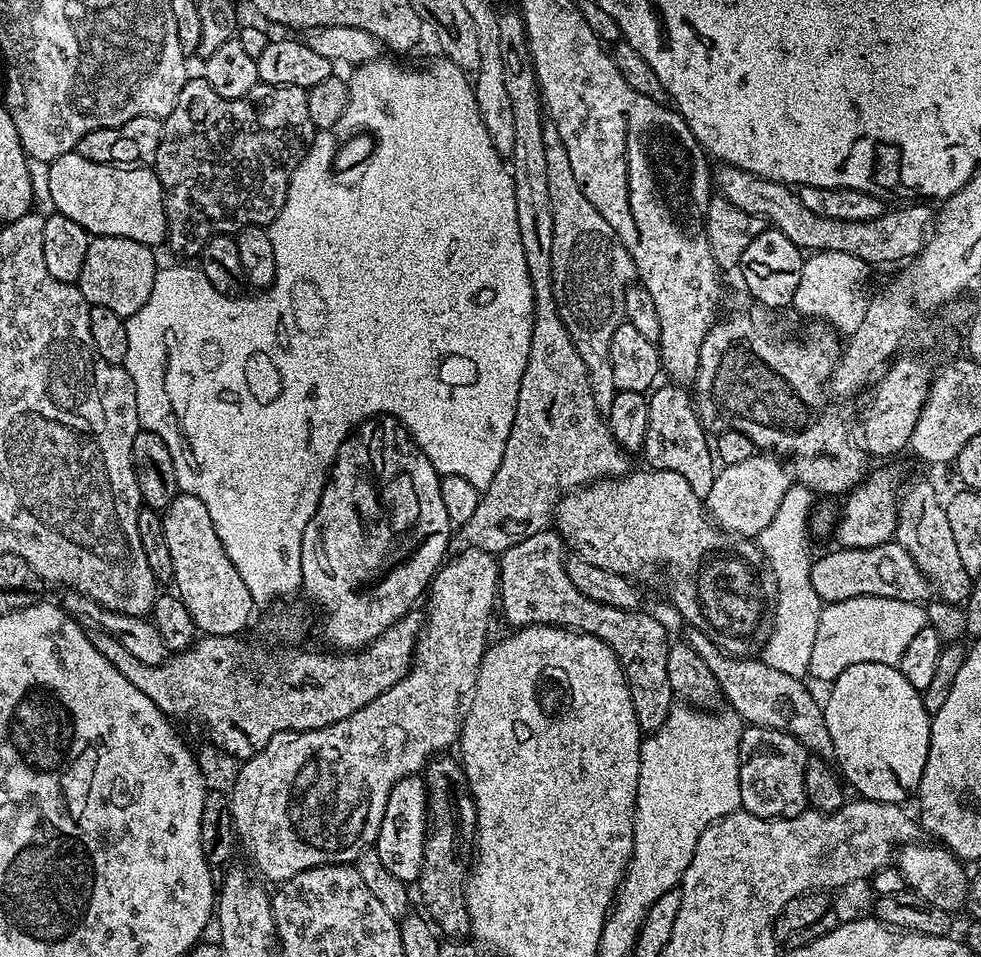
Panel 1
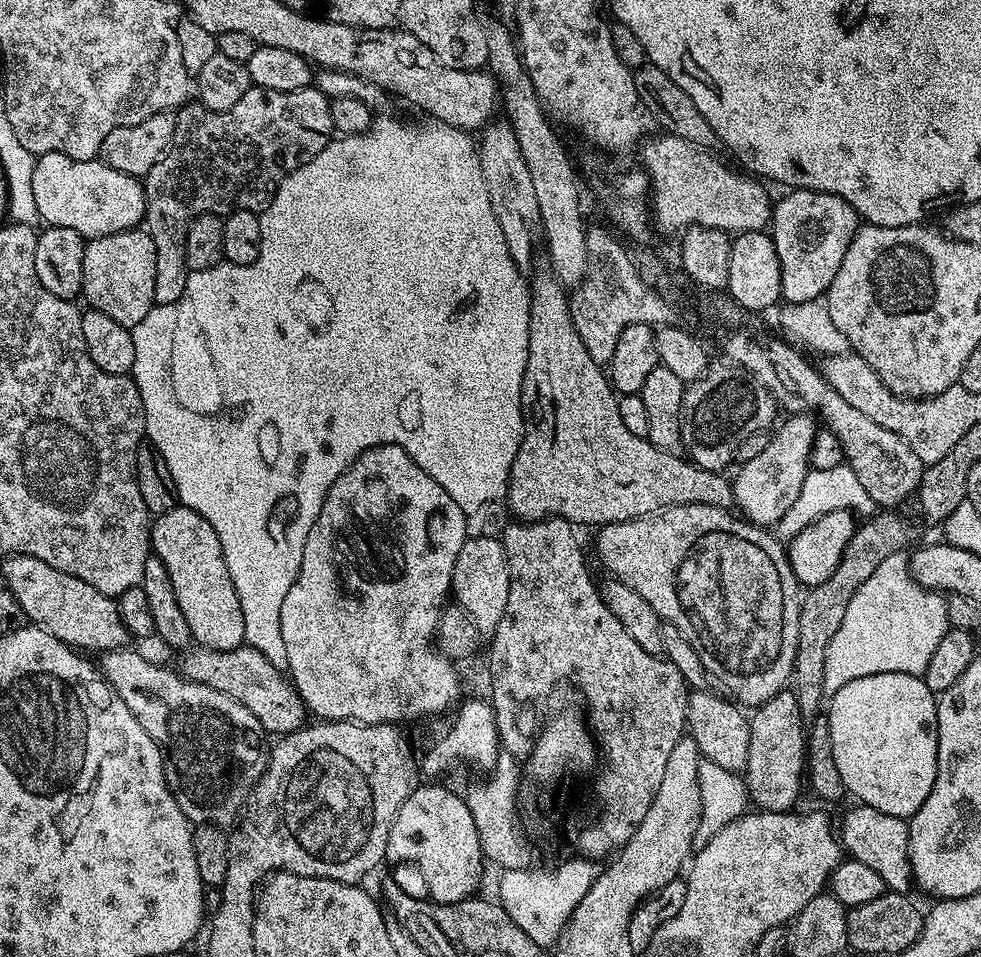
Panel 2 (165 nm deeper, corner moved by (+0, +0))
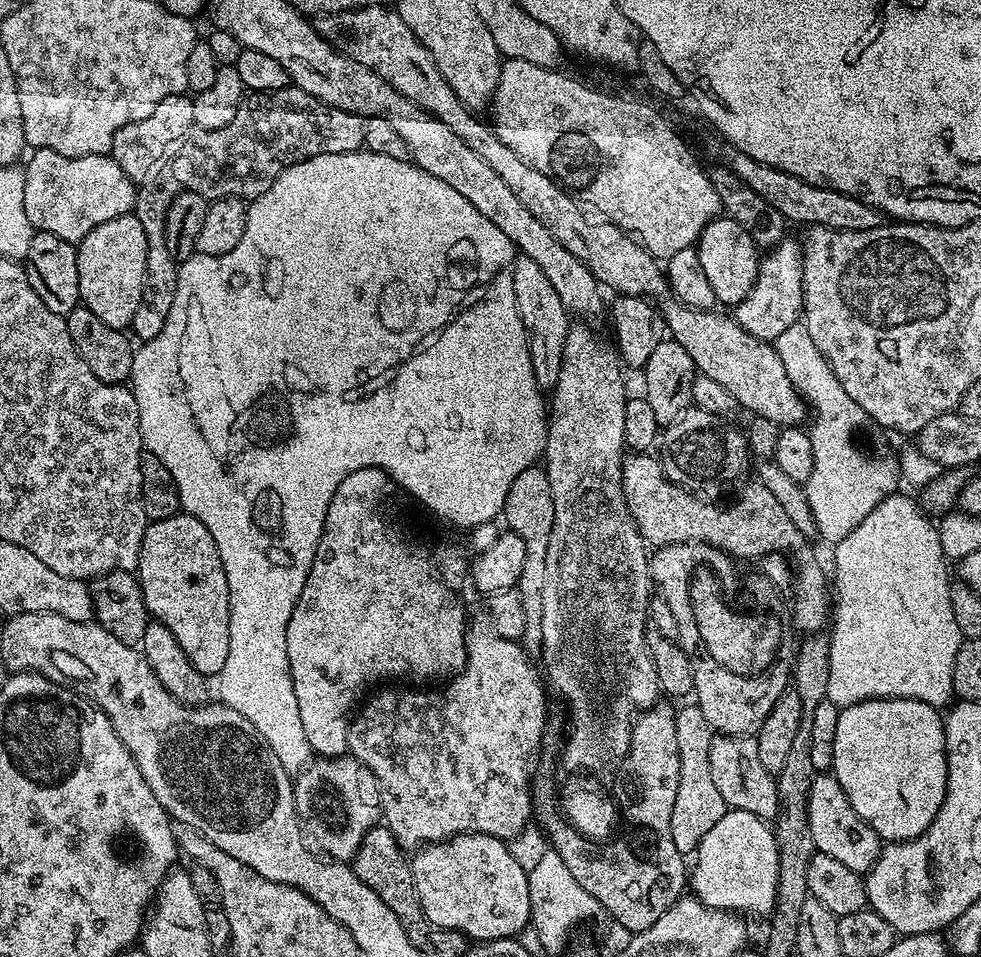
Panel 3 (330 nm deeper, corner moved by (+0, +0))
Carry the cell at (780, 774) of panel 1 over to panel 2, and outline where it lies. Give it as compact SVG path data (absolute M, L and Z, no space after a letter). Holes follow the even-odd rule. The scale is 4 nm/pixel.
M795 691L774 694L770 702L760 705L751 713L750 754L742 773L749 801L765 812L787 812L800 796L800 784L806 780L806 722L800 713Z

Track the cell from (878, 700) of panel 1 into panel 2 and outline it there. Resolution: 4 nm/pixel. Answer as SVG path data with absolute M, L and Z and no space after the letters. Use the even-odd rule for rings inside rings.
M887 672L886 674L870 674L866 678L854 678L854 682L846 682L846 686L842 686L842 690L838 690L838 694L834 694L827 701L826 715L830 730L830 742L834 742L834 762L838 766L838 774L842 774L844 790L849 797L857 796L855 799L859 803L868 804L874 810L882 810L882 814L894 814L905 818L911 818L918 810L918 806L922 806L922 802L926 802L926 794L930 794L930 790L934 786L936 767L938 766L937 699L937 693L928 689L923 678L901 672Z

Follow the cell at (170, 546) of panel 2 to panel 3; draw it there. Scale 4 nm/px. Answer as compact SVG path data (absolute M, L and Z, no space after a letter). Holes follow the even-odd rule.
M183 510L176 516L151 521L142 538L136 572L149 617L155 623L164 624L166 630L170 630L170 634L178 638L178 646L186 650L186 658L194 662L203 676L219 677L230 654L230 602L226 570L222 566L222 558L218 558L218 546L214 546L214 538L210 538L210 530L206 530L206 526L198 522L198 518L189 516Z

